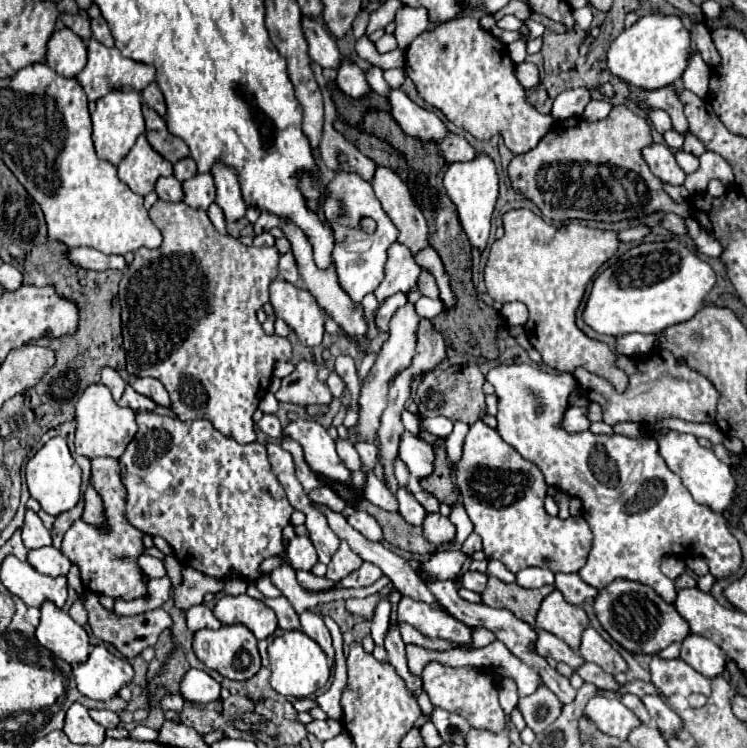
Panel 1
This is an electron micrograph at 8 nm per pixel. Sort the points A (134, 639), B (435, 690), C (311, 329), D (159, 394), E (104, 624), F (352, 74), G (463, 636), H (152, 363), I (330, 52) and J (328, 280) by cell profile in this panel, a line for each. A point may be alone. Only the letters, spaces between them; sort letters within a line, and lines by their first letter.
A E
B
C
D
F
G
H
I
J

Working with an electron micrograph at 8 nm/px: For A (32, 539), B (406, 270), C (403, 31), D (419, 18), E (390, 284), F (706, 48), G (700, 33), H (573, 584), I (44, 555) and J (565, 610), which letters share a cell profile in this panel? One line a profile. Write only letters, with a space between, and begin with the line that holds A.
A
B E
C D
F G
H
I
J

